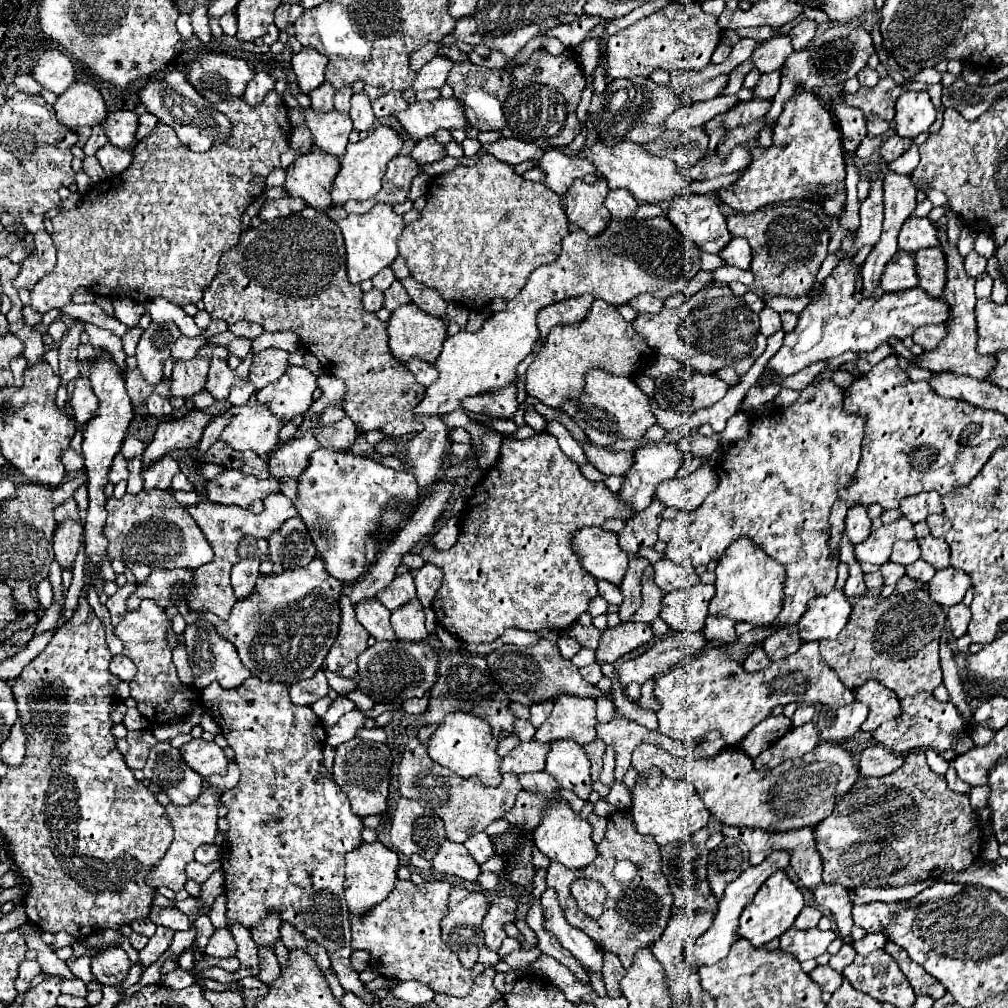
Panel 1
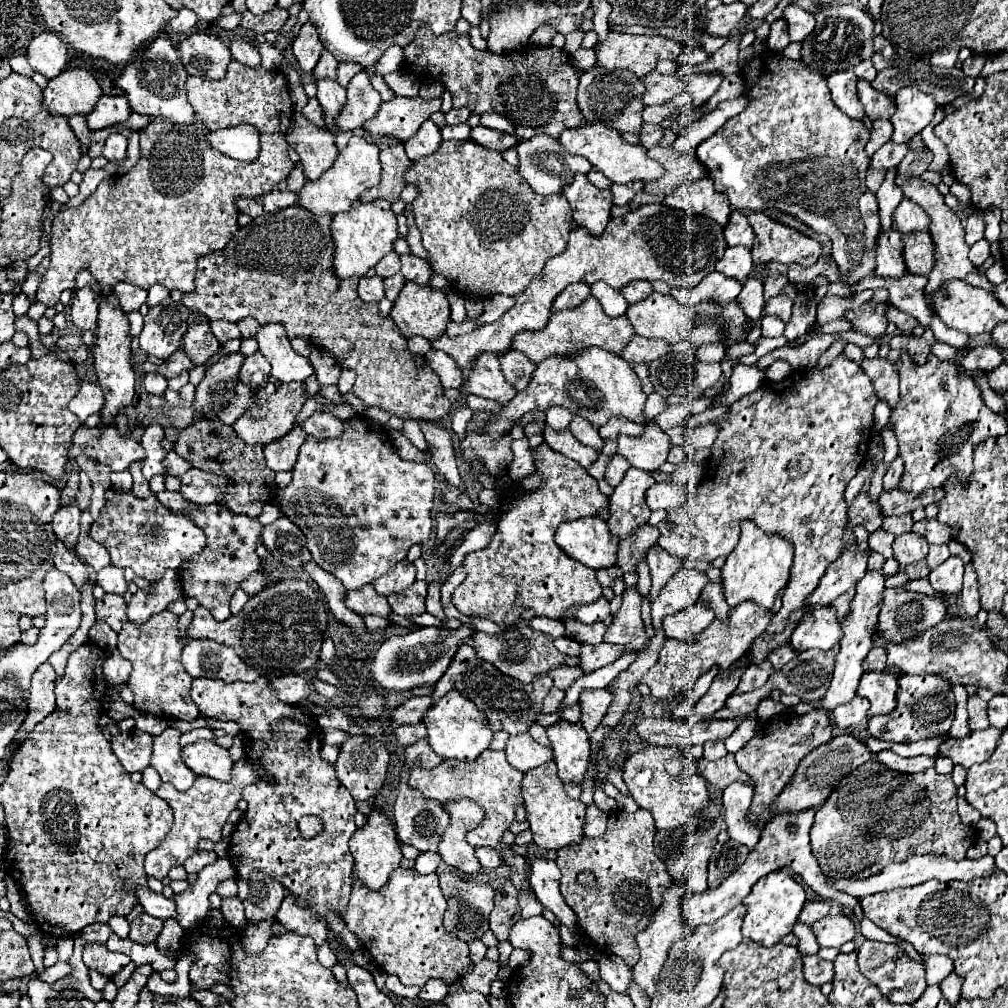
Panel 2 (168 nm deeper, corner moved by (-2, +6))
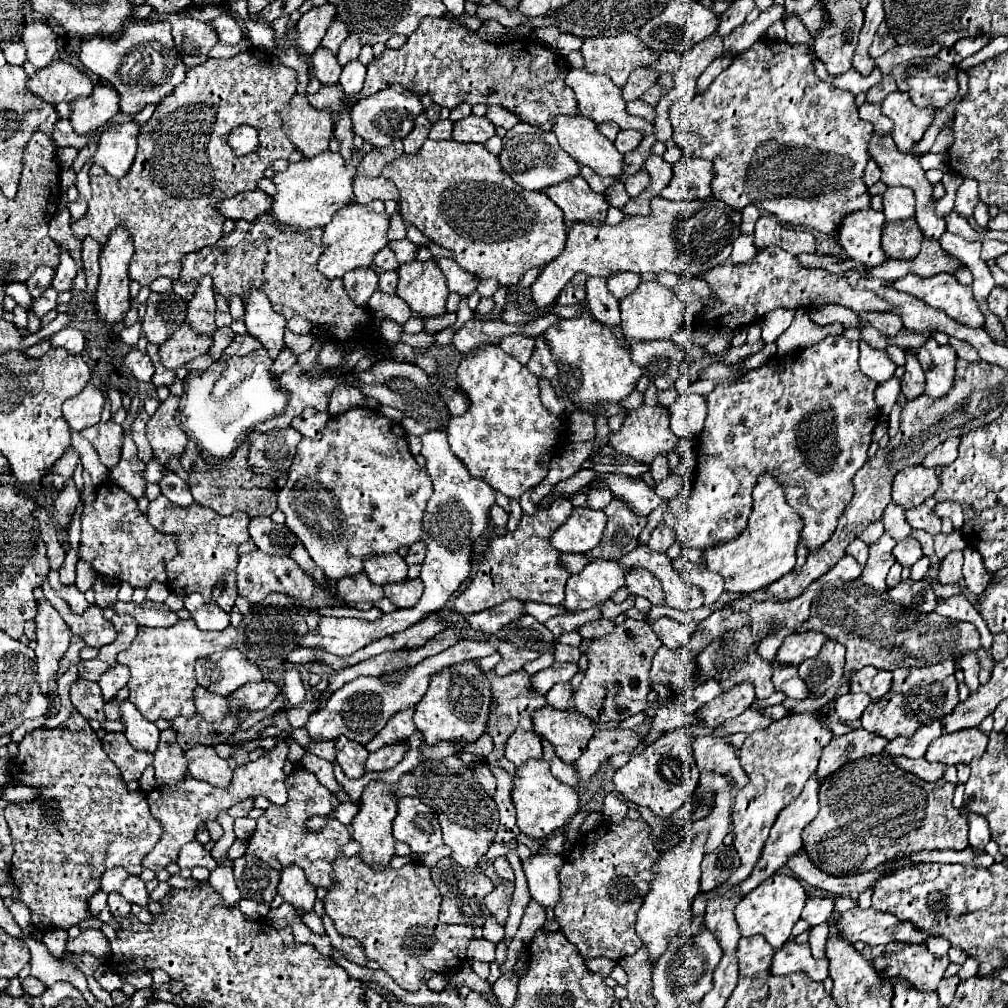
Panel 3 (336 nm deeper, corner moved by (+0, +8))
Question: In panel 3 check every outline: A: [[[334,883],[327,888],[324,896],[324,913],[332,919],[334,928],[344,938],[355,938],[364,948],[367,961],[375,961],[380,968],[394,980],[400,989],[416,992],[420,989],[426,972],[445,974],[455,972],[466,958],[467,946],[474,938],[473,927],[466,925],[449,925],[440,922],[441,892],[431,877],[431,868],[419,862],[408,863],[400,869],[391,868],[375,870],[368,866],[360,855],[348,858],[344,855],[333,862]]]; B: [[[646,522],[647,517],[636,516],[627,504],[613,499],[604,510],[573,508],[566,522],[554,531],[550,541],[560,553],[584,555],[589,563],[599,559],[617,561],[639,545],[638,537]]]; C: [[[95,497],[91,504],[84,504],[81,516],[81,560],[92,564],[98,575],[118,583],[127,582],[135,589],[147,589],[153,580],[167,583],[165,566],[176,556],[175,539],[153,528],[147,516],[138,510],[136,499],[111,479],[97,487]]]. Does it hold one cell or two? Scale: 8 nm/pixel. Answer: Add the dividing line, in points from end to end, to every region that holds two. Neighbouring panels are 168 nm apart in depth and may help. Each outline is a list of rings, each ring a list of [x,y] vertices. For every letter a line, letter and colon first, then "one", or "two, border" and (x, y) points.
A: one
B: two, border (603, 510), (606, 521), (599, 542), (582, 554)
C: one

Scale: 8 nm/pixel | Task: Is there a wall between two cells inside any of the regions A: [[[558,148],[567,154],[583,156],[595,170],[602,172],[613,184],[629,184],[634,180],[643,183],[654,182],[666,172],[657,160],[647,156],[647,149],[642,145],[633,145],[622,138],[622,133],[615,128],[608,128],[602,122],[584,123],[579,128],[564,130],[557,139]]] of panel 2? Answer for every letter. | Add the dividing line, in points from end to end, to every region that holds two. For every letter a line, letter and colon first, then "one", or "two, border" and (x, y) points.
A: one

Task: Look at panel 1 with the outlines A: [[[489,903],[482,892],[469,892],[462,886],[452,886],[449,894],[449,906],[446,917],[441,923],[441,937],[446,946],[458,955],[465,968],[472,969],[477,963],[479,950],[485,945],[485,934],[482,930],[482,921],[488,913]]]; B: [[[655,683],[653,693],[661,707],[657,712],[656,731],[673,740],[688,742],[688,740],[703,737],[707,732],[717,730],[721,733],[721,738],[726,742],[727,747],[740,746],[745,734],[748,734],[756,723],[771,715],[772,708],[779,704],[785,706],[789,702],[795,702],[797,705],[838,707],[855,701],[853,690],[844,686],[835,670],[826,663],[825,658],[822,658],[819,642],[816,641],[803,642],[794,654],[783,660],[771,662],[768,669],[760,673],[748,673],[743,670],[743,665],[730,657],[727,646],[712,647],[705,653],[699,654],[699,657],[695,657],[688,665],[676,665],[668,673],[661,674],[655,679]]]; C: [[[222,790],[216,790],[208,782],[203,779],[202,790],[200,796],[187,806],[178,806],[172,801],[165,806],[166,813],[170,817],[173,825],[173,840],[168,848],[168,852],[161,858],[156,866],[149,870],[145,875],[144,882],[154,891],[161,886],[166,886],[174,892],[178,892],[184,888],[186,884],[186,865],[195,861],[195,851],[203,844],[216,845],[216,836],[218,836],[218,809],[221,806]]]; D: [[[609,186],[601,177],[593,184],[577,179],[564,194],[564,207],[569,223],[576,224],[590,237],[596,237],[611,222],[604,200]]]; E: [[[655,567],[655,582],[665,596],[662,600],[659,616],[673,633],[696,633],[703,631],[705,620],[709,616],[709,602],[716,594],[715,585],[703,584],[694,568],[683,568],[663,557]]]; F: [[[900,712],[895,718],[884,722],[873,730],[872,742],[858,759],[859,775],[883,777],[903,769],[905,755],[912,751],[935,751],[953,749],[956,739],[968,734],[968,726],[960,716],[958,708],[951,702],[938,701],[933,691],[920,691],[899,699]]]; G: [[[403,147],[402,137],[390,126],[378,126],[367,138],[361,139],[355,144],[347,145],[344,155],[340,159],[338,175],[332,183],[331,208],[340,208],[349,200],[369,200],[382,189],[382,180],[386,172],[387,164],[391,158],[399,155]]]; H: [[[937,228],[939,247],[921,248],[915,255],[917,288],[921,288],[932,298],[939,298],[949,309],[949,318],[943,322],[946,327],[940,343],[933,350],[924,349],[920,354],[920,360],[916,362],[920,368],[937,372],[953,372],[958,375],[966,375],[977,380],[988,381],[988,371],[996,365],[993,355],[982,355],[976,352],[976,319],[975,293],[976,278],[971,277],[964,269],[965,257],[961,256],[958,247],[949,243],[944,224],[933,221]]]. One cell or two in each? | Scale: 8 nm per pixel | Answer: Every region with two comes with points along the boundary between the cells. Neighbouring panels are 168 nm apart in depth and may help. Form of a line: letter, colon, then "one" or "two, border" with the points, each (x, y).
A: one
B: one
C: one
D: one
E: two, border (700, 583), (691, 588), (676, 589), (665, 595)
F: two, border (873, 743), (882, 744), (893, 752), (904, 755)
G: one
H: two, border (939, 247), (945, 261), (945, 282), (939, 297)

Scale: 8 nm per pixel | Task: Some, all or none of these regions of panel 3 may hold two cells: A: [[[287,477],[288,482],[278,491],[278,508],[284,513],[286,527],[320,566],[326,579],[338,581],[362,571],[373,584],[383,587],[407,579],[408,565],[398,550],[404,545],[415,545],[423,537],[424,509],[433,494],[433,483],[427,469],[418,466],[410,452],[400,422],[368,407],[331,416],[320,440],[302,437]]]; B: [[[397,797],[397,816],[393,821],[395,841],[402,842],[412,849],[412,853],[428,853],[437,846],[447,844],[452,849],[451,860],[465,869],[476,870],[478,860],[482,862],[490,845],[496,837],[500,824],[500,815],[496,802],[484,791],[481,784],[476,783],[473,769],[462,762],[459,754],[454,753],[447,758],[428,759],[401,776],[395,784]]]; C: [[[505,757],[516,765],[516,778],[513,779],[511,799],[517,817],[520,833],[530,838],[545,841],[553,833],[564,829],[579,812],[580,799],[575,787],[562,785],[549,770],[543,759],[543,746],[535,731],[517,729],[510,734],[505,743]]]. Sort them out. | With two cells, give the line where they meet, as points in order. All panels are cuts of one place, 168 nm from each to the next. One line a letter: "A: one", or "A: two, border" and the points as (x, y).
A: two, border (397, 551), (369, 553), (362, 560), (363, 570)
B: two, border (397, 797), (406, 795), (417, 796), (426, 803), (436, 814), (443, 843)
C: two, border (542, 759), (527, 759), (521, 765), (516, 766)

